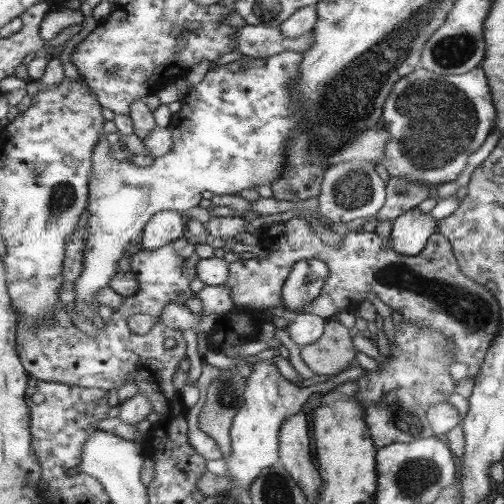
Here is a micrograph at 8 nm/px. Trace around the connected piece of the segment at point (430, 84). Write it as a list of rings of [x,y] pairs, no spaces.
[[[481,65],[461,75],[434,73],[418,66],[394,83],[393,91],[385,102],[382,120],[386,132],[390,134],[390,142],[386,143],[384,151],[386,155],[382,157],[382,164],[389,176],[402,176],[410,182],[434,189],[446,182],[455,181],[466,168],[468,156],[474,154],[492,132],[496,120],[492,93],[489,79]]]

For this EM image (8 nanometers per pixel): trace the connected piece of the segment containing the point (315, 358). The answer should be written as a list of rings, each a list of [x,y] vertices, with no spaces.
[[[337,318],[330,319],[317,342],[301,347],[301,357],[315,374],[337,375],[356,359],[356,348],[352,342],[353,333]]]

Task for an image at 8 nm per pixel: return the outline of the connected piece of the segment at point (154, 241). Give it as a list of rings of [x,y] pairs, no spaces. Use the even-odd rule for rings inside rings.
[[[174,210],[157,212],[146,224],[142,239],[142,250],[154,250],[164,245],[174,243],[176,238],[182,239],[184,234],[184,218]]]

